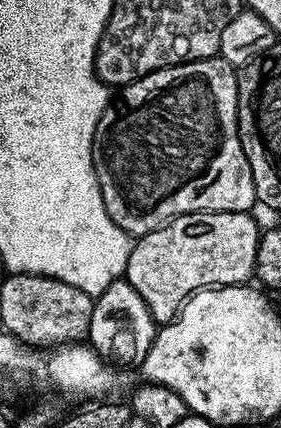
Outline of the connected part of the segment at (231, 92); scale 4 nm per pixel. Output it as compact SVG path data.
M220 55L188 61L182 65L172 65L133 81L120 90L121 98L114 100L99 119L97 130L93 136L93 166L97 182L103 195L103 203L107 207L107 215L123 232L136 239L153 229L158 229L174 217L182 217L185 213L247 213L257 201L257 192L253 186L251 167L247 163L247 155L243 155L243 147L237 130L237 75L238 70L228 65Z

